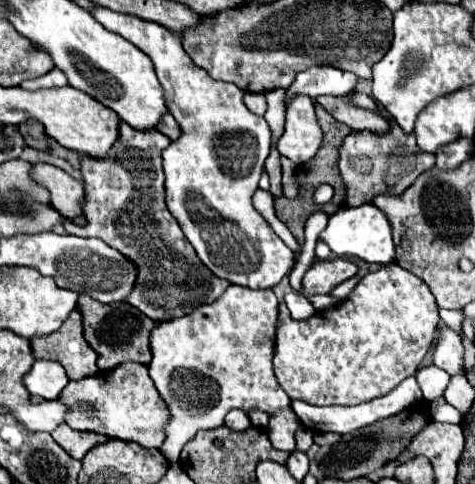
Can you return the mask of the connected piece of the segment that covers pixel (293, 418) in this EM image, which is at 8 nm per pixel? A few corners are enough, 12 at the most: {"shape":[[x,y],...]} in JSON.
{"shape":[[293,411],[271,415],[273,447],[293,451],[299,419]]}

